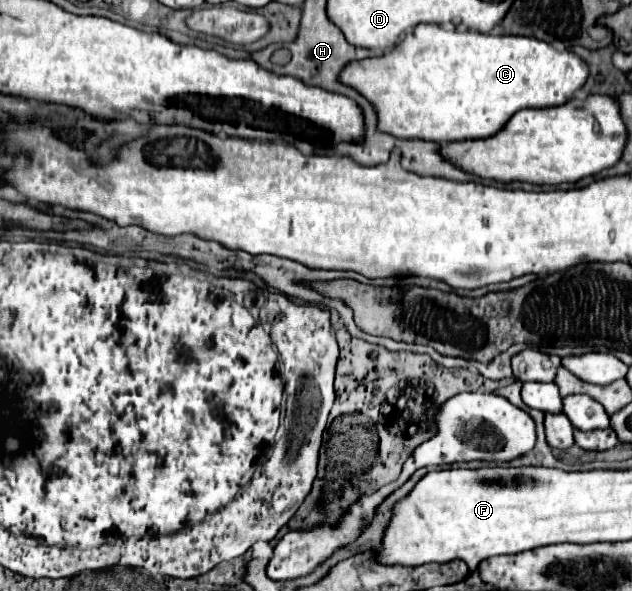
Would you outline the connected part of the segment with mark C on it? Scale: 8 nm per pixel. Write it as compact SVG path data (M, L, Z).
M453 23L442 24L419 24L415 27L415 31L411 35L407 35L405 41L401 41L401 45L395 45L393 51L387 51L381 57L373 57L373 59L363 59L363 61L353 61L351 65L345 67L345 71L341 73L341 81L355 87L359 93L363 93L377 109L379 113L379 129L385 133L391 133L395 137L401 139L425 139L425 141L435 141L435 143L449 143L449 141L463 141L463 139L483 139L483 137L491 137L497 131L501 131L501 127L507 125L507 121L521 109L543 109L543 107L555 107L555 105L563 105L569 99L573 99L575 91L579 91L585 81L589 77L589 65L573 51L569 49L555 49L551 43L545 43L541 39L533 39L533 37L505 37L505 35L489 35L489 33L477 33L467 29L463 23L453 25Z

